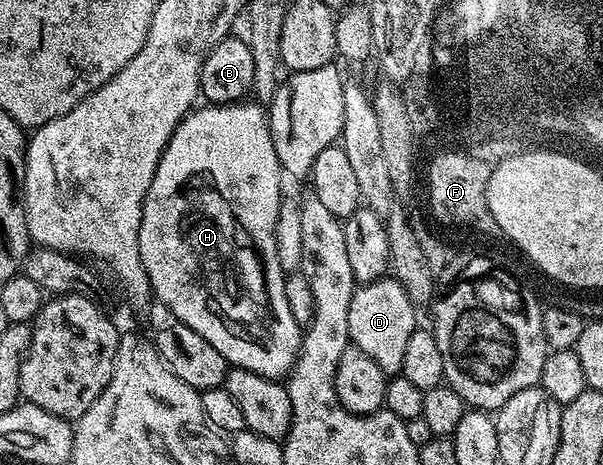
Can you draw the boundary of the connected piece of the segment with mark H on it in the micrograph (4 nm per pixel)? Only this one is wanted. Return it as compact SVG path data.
M244 100L230 104L203 104L192 109L191 113L180 122L179 127L171 133L167 147L159 158L153 180L149 184L149 192L143 201L141 216L141 232L139 233L139 259L151 281L151 293L160 298L171 309L171 318L181 321L193 332L205 336L221 356L232 366L249 372L257 372L266 378L286 379L295 367L299 355L301 328L297 320L293 320L293 312L289 312L289 300L285 300L285 268L278 262L278 240L275 226L279 222L278 210L281 201L279 194L279 176L281 167L277 152L274 150L276 135L271 135L271 126L267 123L267 114L262 105L255 100Z

